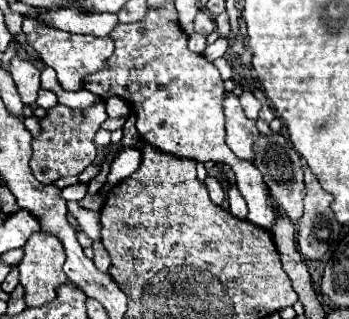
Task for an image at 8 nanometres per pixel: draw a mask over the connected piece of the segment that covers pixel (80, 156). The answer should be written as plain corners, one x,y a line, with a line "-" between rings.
98,100
94,106
86,110
70,110
60,104
50,108
46,116
40,120
40,136
32,138
30,168
34,178
40,184
52,184
62,176
82,174
82,170
96,160
94,134
100,130
106,118
106,104
102,100

